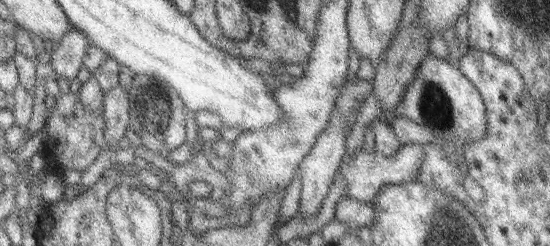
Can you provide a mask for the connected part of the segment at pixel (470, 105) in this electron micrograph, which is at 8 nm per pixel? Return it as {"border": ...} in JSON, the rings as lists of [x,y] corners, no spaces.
{"border":[[[428,54],[419,64],[413,82],[395,107],[393,115],[428,127],[434,135],[442,138],[446,144],[454,145],[459,151],[462,151],[465,143],[481,139],[487,133],[487,109],[480,92],[455,62],[436,58],[433,54]]]}

